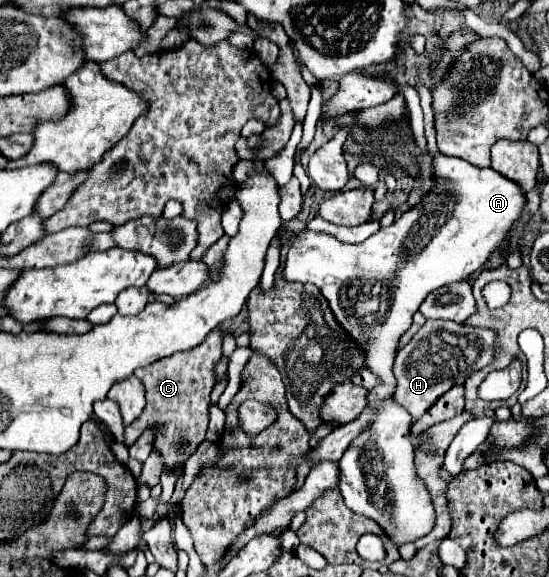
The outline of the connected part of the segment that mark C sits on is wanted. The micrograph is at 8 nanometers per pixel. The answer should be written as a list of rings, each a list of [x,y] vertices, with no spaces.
[[[214,328],[204,338],[204,344],[198,344],[188,352],[176,352],[176,356],[158,360],[148,368],[138,368],[134,374],[146,386],[146,408],[142,416],[126,428],[126,444],[130,446],[132,442],[136,442],[136,438],[142,434],[146,426],[160,424],[162,428],[156,434],[154,446],[164,456],[166,468],[184,466],[206,434],[210,390],[216,382],[216,360],[220,360],[220,356],[222,356],[222,336],[220,328]]]

